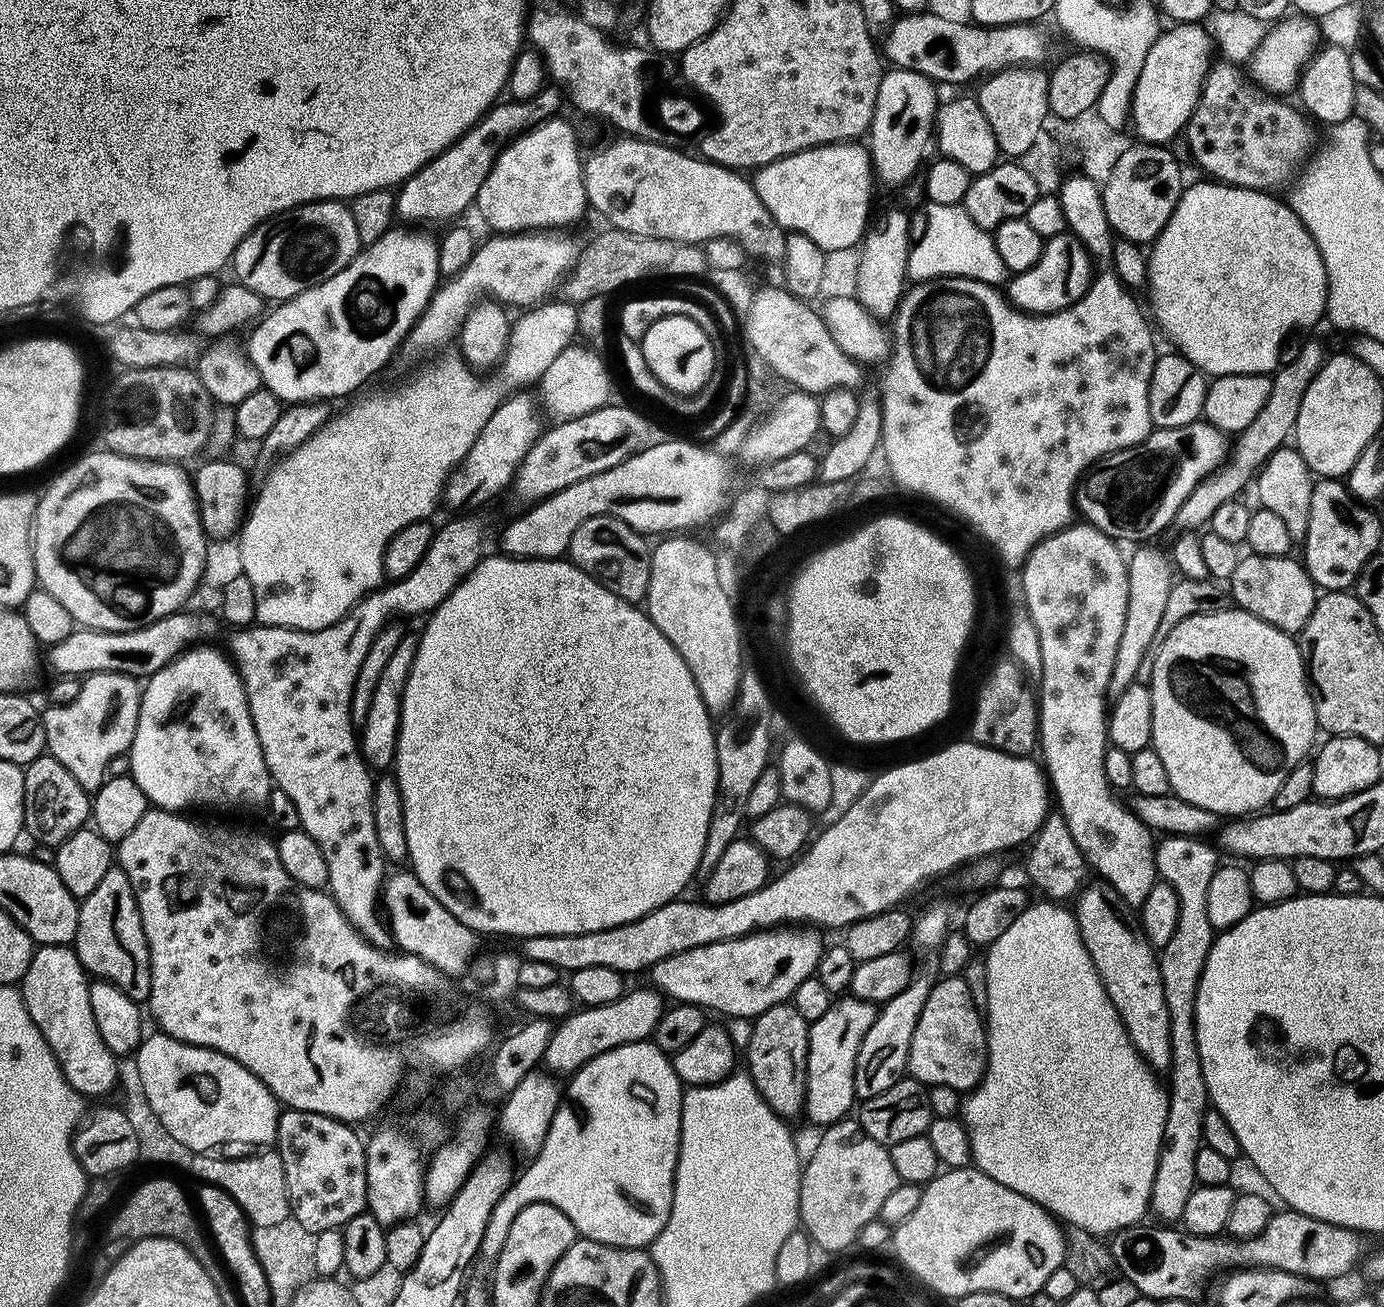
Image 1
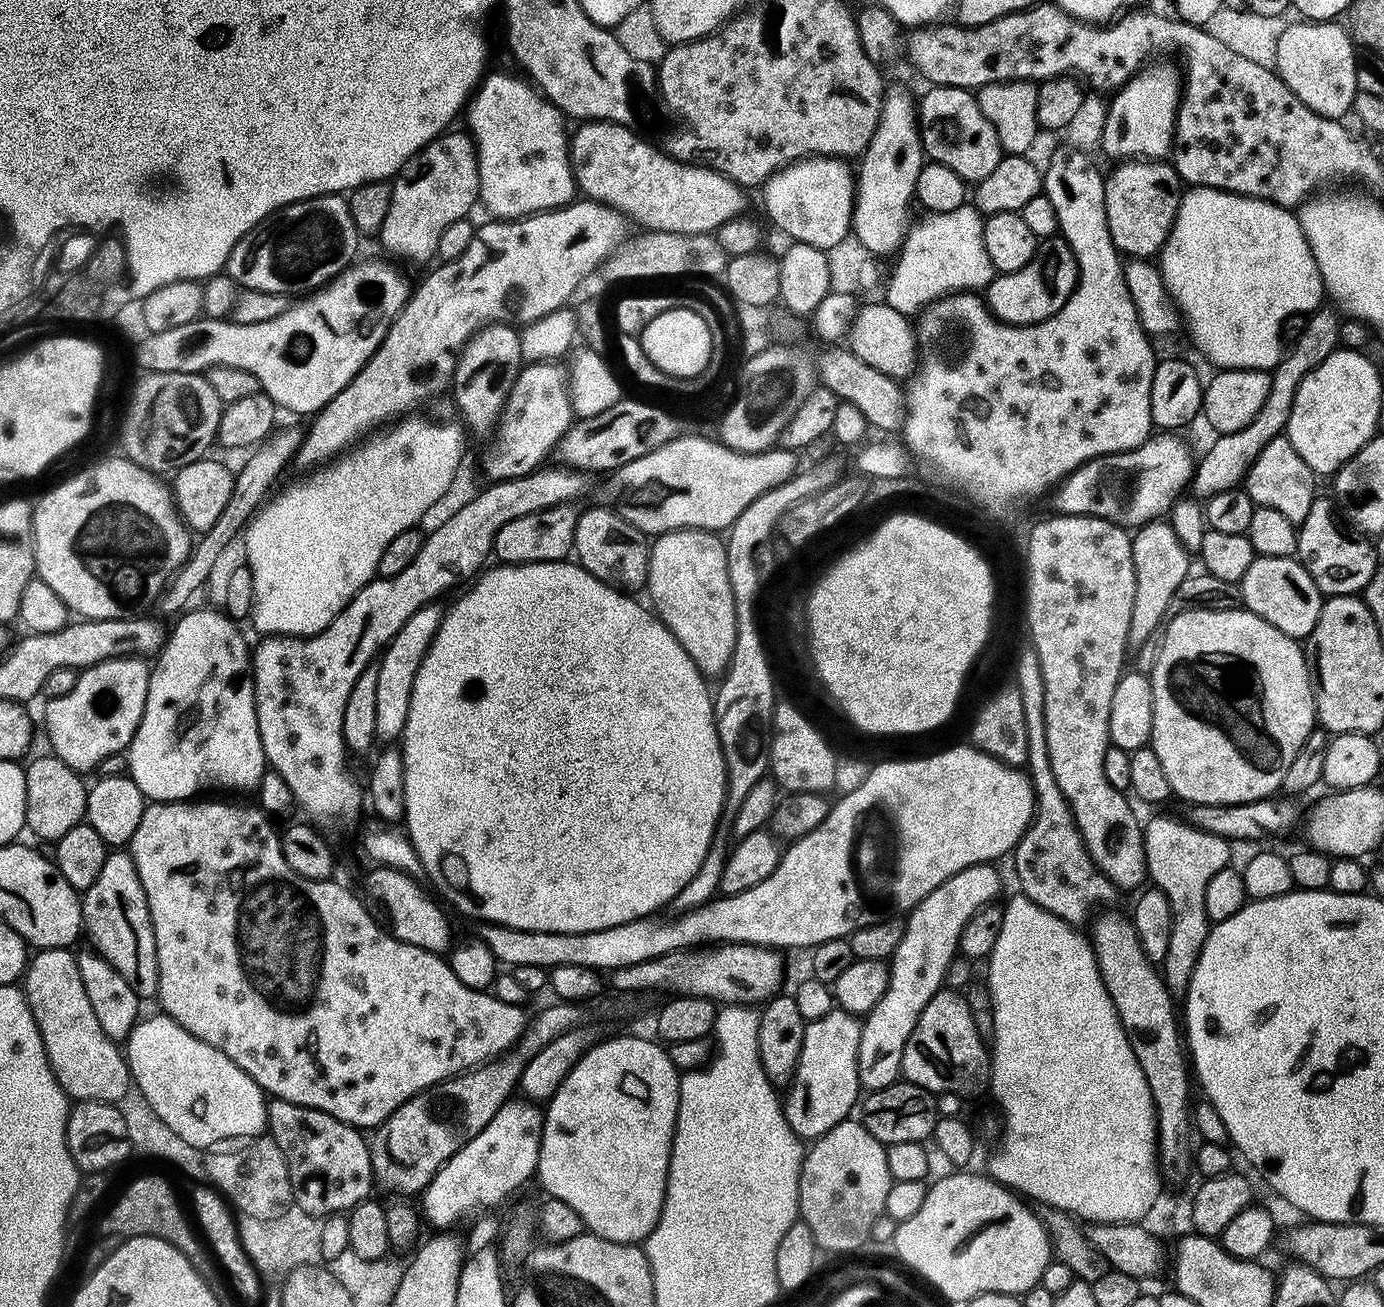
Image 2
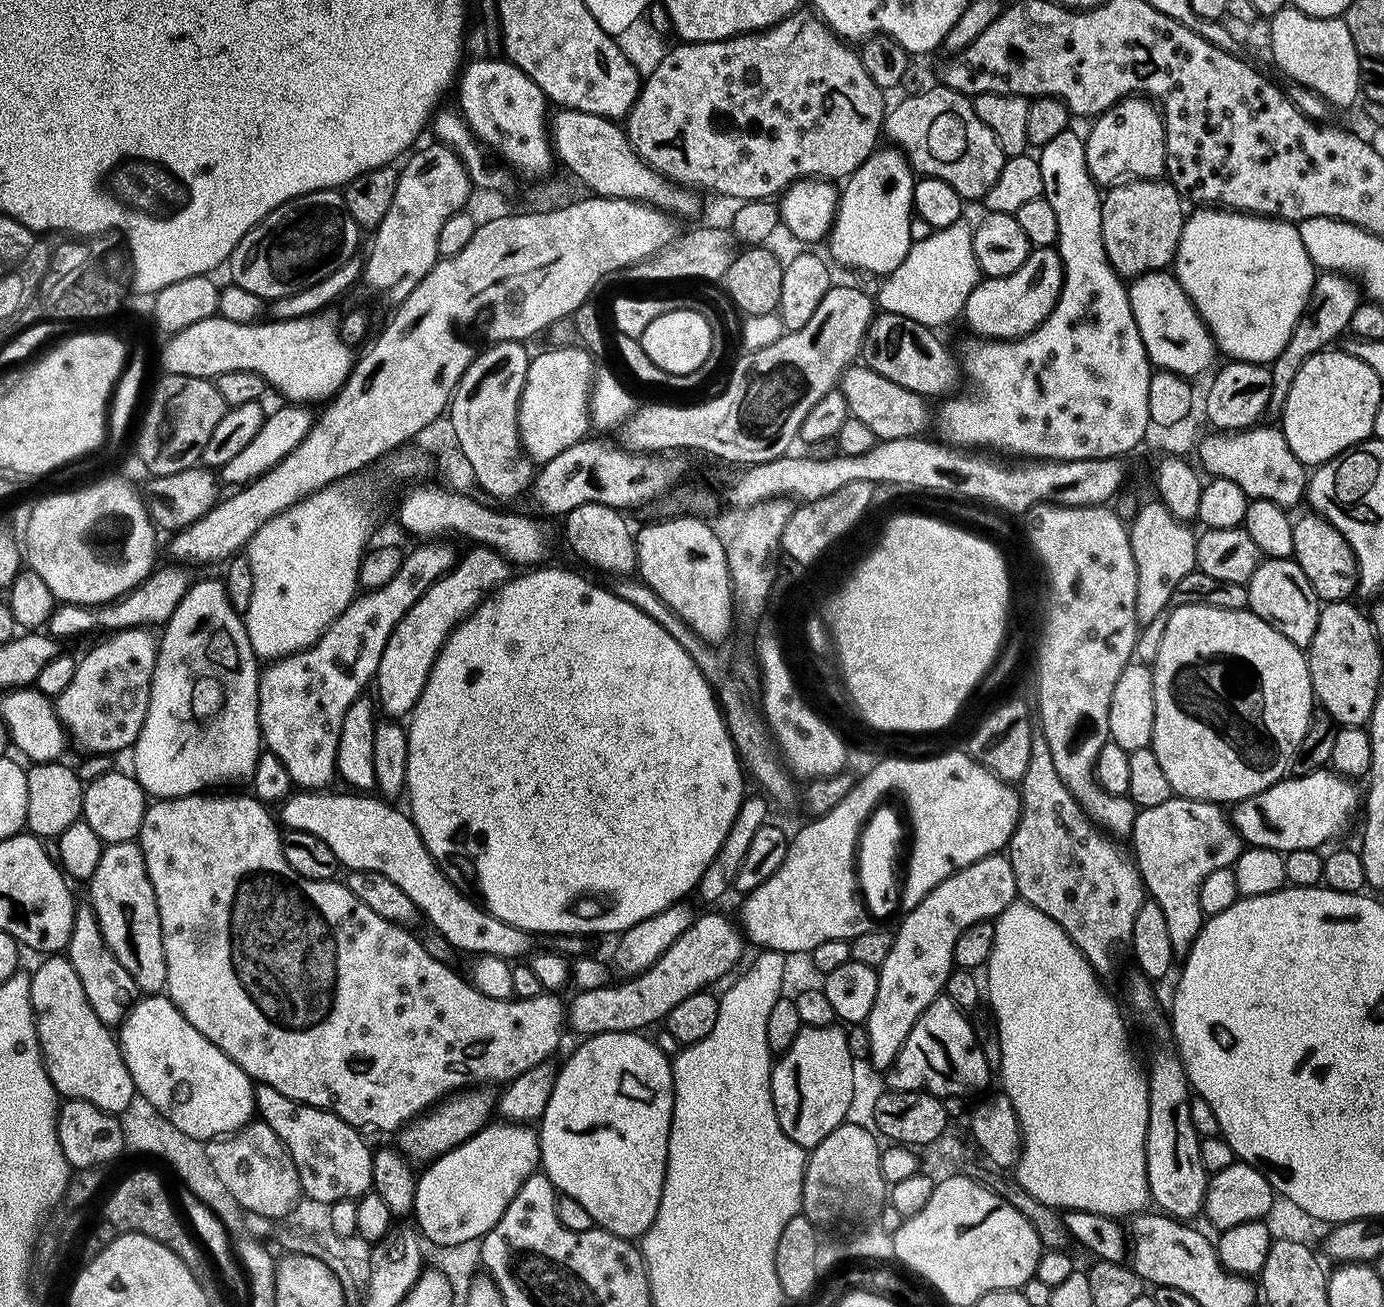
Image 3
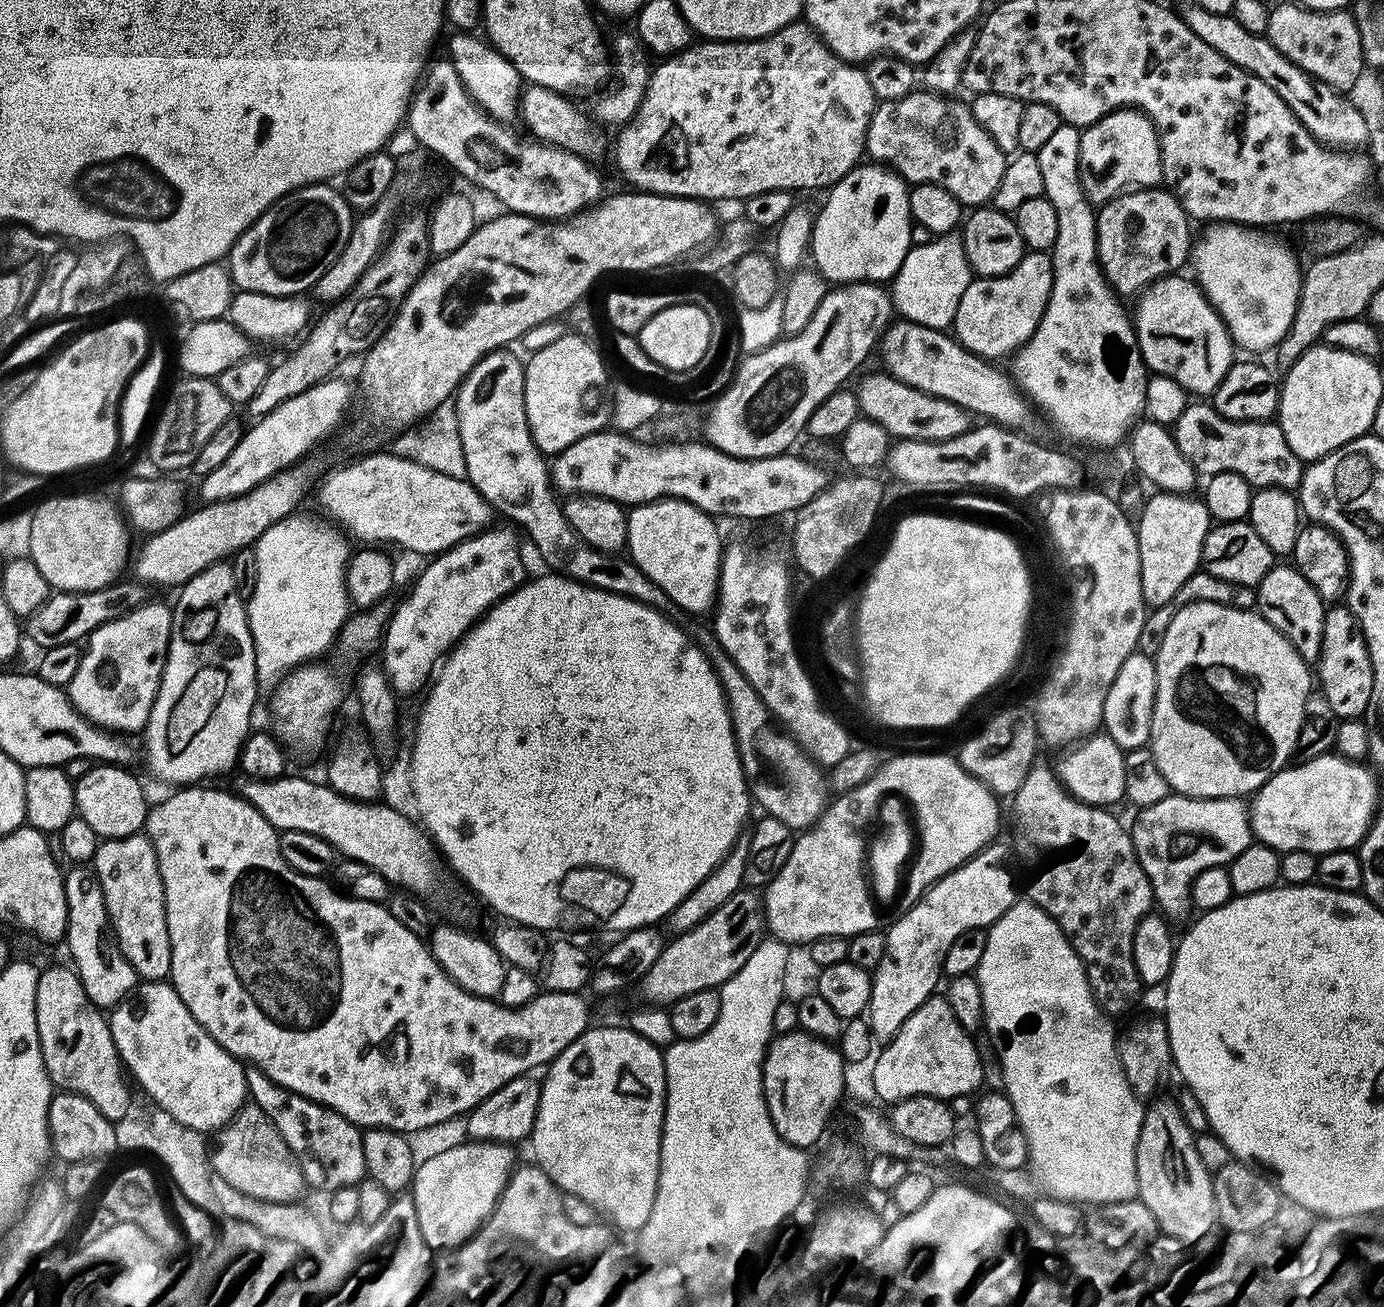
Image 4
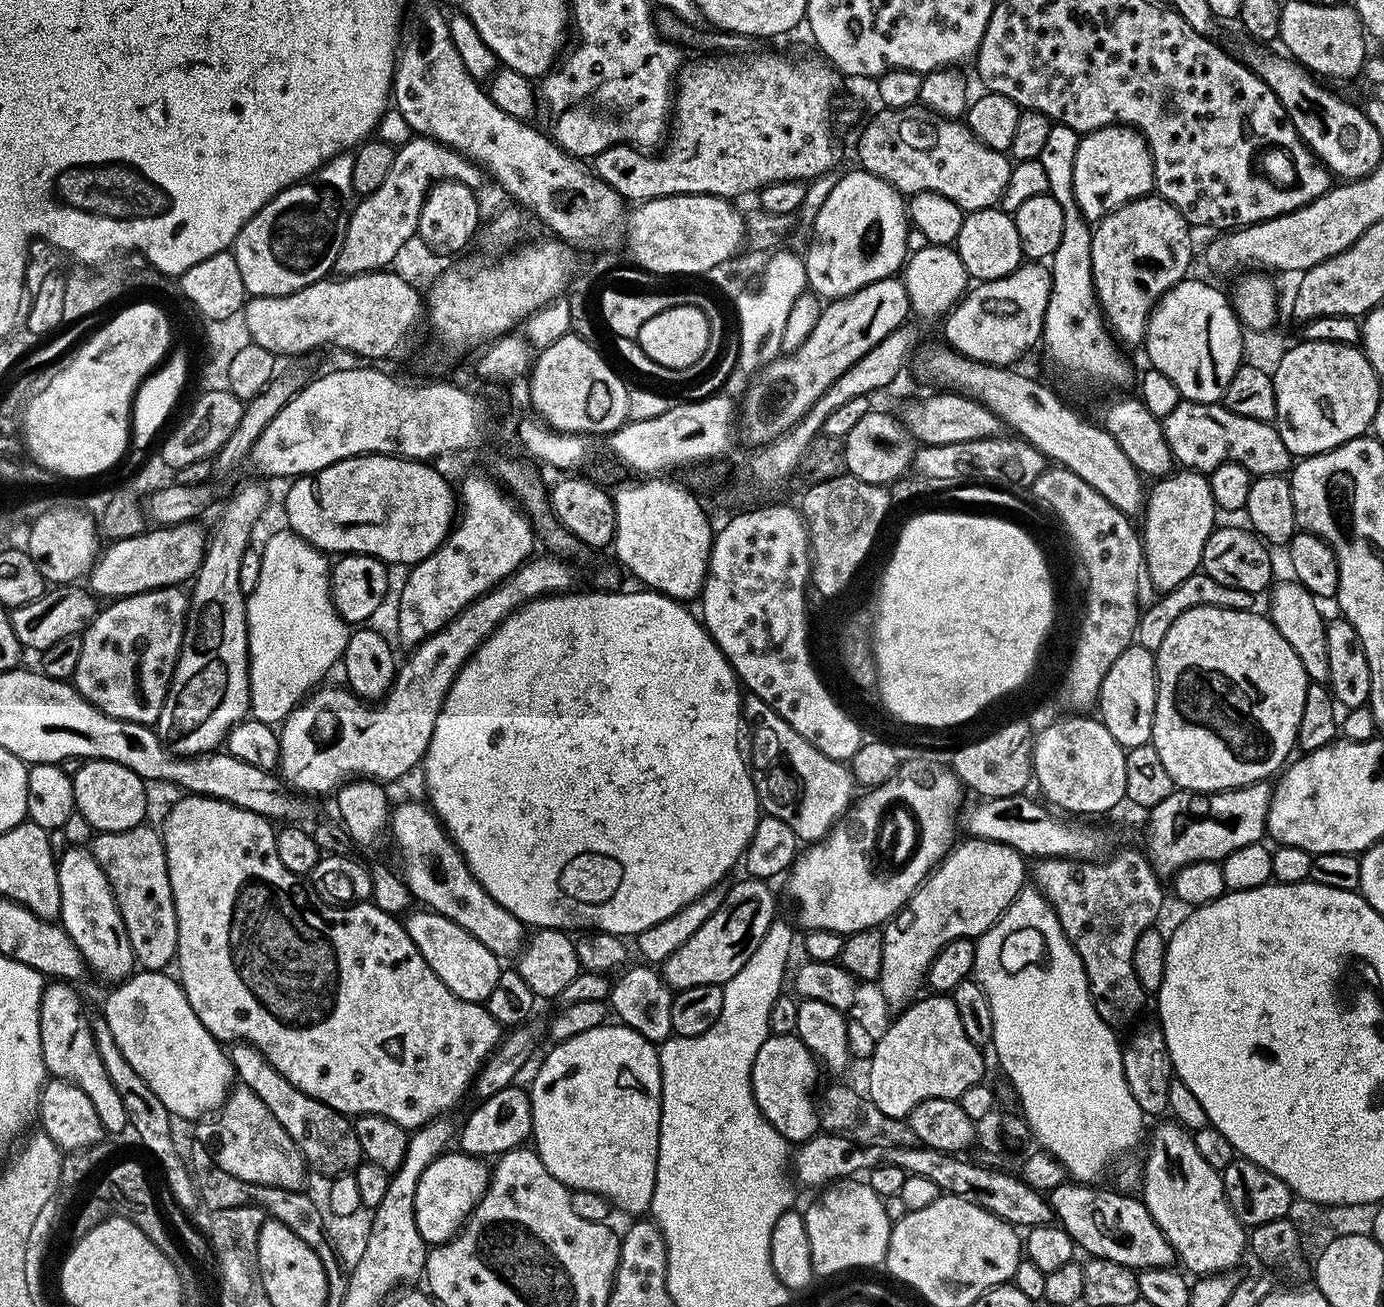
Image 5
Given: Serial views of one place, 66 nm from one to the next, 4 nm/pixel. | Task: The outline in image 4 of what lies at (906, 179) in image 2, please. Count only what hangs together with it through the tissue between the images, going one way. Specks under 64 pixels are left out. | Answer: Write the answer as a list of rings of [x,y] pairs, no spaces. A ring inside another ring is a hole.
[[[875,162],[861,163],[850,174],[843,176],[837,184],[827,189],[824,205],[814,216],[810,245],[810,260],[825,280],[836,286],[853,282],[888,282],[902,266],[909,248],[913,247],[912,228],[914,221],[910,214],[908,194],[910,188],[903,178]]]

